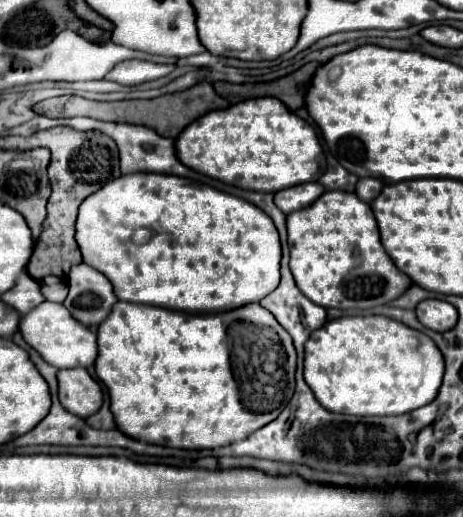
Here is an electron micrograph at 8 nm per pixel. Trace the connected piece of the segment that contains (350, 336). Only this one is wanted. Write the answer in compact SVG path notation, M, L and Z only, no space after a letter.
M340 317L310 333L306 341L304 379L320 405L348 415L402 415L438 395L444 357L436 343L390 317Z

